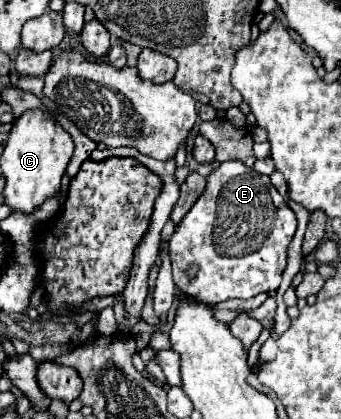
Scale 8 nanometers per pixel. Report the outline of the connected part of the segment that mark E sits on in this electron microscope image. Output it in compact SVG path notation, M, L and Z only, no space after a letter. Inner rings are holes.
M227 160L209 174L203 196L169 238L175 286L179 292L207 304L229 298L247 300L261 292L275 292L287 266L287 248L295 228L295 214L269 176L247 168L241 160ZM191 264L199 266L195 280L185 276Z

